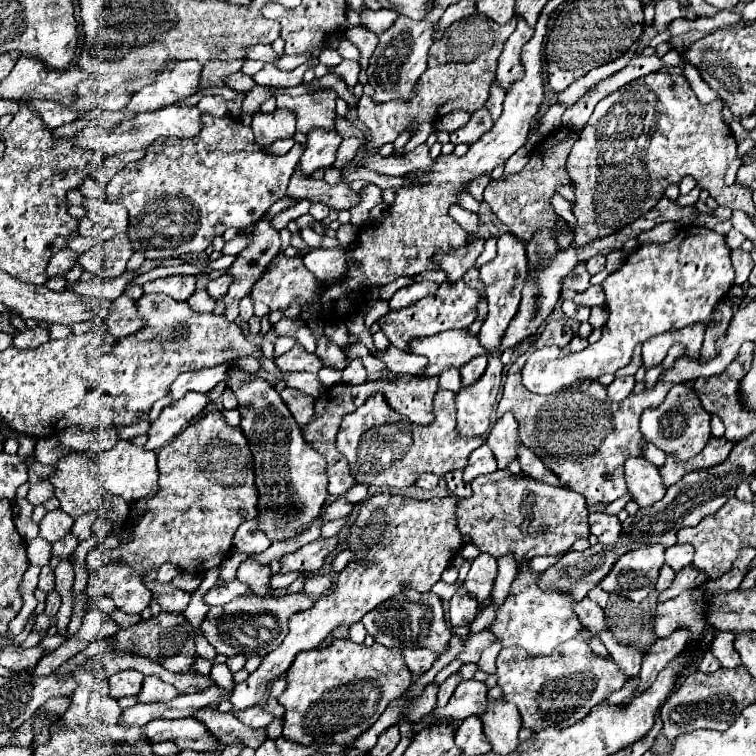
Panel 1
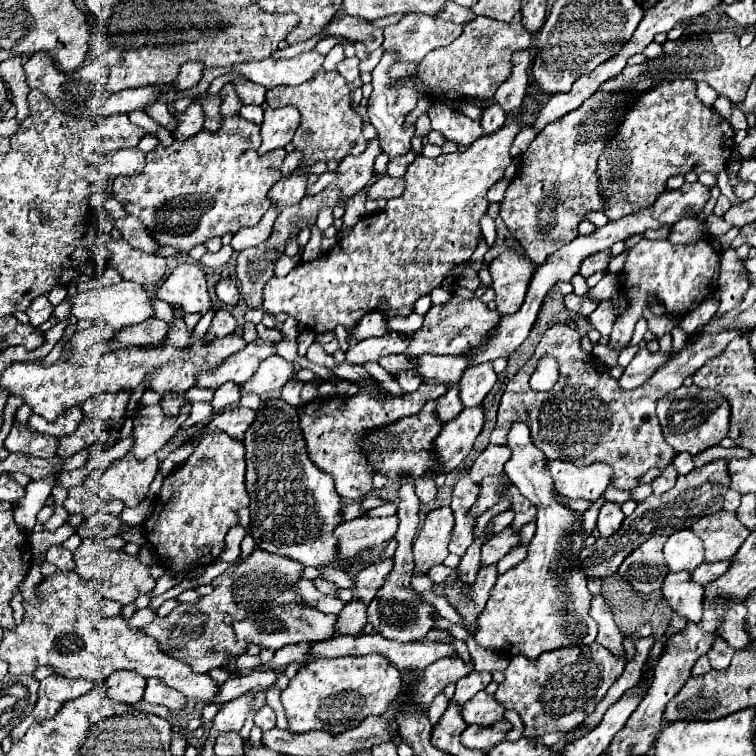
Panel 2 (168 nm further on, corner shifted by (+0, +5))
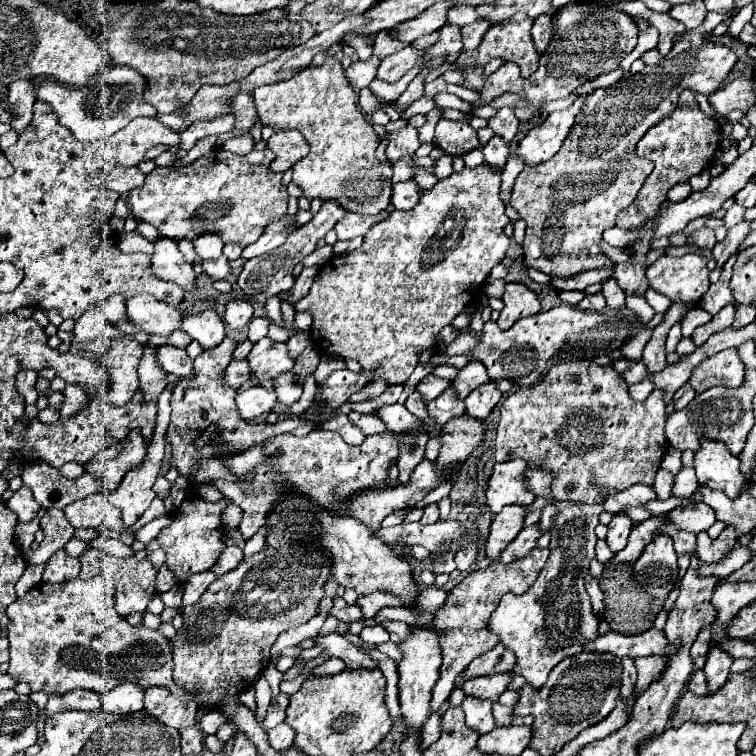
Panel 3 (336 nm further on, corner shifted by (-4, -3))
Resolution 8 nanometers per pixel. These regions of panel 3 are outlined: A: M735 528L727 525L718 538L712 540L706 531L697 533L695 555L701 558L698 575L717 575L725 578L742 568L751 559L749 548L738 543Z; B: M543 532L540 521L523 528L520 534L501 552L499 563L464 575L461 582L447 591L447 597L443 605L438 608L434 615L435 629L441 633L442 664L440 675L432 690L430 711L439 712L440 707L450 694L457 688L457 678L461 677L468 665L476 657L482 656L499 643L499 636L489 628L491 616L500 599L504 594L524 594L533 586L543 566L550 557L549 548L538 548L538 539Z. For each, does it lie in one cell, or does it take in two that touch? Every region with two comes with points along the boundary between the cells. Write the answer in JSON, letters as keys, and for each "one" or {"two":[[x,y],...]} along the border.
{"A":{"two":[[737,542],[719,561],[713,563],[701,561]]},"B":{"two":[[536,547],[533,547],[518,559],[508,563],[499,563]]}}

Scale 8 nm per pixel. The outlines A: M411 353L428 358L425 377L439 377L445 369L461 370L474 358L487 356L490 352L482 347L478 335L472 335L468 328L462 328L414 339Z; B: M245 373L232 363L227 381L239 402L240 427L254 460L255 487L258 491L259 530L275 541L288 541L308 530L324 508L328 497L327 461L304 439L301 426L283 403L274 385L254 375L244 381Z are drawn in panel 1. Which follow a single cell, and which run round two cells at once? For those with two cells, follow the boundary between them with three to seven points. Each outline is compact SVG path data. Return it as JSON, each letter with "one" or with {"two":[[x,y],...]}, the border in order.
{"A":"one","B":"one"}

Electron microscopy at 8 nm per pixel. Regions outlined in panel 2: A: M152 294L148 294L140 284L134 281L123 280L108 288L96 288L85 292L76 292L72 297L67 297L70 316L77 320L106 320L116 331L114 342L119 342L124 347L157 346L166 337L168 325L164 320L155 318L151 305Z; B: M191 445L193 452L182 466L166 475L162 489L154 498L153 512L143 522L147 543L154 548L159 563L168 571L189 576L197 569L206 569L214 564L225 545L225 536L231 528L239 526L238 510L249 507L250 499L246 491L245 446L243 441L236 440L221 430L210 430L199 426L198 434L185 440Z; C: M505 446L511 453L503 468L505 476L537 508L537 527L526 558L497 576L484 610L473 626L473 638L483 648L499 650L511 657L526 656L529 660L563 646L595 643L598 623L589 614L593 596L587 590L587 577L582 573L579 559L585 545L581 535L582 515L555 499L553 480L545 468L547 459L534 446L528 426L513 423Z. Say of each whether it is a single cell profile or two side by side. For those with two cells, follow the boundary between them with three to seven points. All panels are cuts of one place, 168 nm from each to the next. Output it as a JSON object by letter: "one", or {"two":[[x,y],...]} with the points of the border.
{"A":{"two":[[153,317],[150,316],[137,324],[126,325],[116,331]]},"B":"one","C":"one"}

